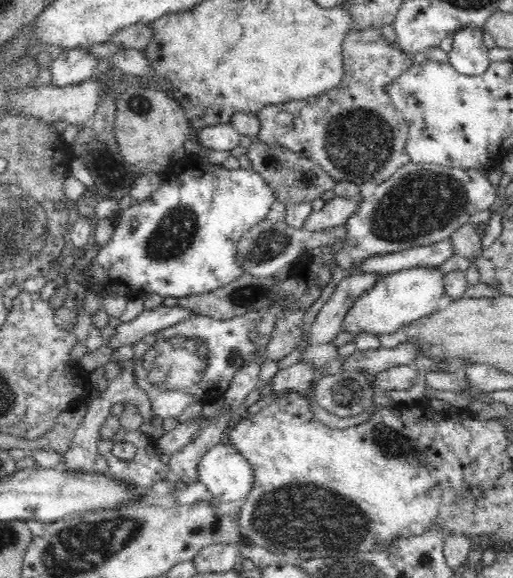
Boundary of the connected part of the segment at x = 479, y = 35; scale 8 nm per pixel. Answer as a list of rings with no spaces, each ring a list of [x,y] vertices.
[[[470,26],[455,33],[452,49],[448,52],[448,61],[459,73],[472,76],[481,75],[484,71],[487,71],[492,59],[489,55],[490,49],[483,44],[484,32],[484,29]]]

